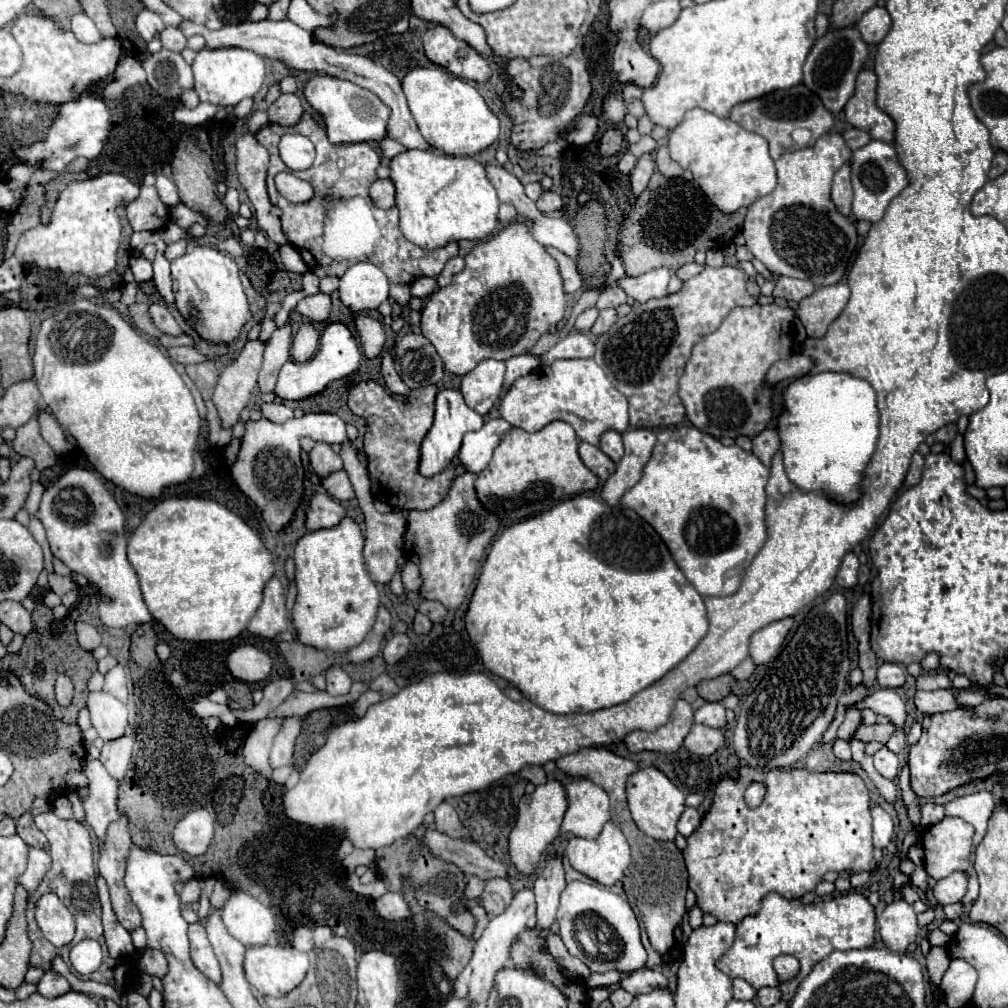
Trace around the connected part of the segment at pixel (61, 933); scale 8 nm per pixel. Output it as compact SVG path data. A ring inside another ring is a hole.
M44 894L36 902L36 920L46 940L54 946L66 946L74 938L74 922L68 908L56 898L56 894Z

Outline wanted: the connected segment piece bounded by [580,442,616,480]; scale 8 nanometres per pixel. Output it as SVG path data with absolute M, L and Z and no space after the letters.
M580 442L580 458L600 480L606 480L616 470L616 464L598 446L588 442Z

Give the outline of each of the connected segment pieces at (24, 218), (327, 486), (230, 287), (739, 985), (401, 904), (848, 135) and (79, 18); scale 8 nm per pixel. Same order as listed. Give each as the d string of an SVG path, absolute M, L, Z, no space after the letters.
M36 170L28 182L28 192L26 192L26 200L22 202L22 206L14 212L14 216L10 218L6 230L8 230L8 244L6 244L6 254L4 258L10 258L14 254L16 242L20 238L22 232L26 232L28 228L34 228L40 222L40 208L44 204L44 186L56 178L56 172L52 170Z
M340 470L340 472L334 472L326 478L322 478L322 488L336 500L344 502L344 500L352 500L354 498L354 488L348 480L348 474L346 470Z
M196 246L184 256L172 260L172 282L176 306L184 318L192 318L196 312L196 332L200 338L212 344L234 344L242 326L252 318L248 298L240 284L238 266L232 256L212 248Z
M734 978L732 986L734 986L734 998L736 1000L752 1000L756 996L756 990L742 978Z
M386 892L384 896L380 896L376 900L376 910L386 920L404 920L404 918L412 916L408 902L398 892Z
M848 128L846 132L842 132L846 144L852 148L852 150L858 150L860 146L868 144L870 142L870 136L864 132L864 130L858 130L858 128Z
M80 12L72 18L72 32L76 34L76 38L80 38L80 42L98 42L102 38L98 34L94 22L84 12Z

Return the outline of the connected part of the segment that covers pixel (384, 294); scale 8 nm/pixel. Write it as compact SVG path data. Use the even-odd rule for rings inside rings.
M352 264L340 278L340 300L352 312L376 310L384 300L388 300L388 280L384 272L370 264Z

